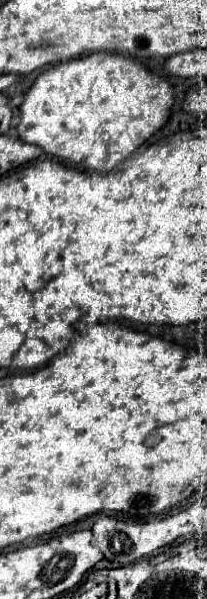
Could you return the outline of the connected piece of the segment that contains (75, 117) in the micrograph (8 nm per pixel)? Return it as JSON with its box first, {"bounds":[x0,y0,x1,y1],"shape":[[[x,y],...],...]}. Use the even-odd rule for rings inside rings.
{"bounds":[18,54,174,172],"shape":[[[88,54],[88,56],[82,56],[82,58],[74,58],[74,60],[68,60],[68,62],[60,62],[60,64],[52,64],[46,72],[42,72],[34,82],[32,86],[24,92],[24,100],[22,104],[18,106],[18,138],[28,142],[28,144],[36,144],[40,146],[46,154],[52,154],[52,156],[58,156],[62,160],[66,160],[68,164],[72,166],[82,166],[86,164],[86,170],[96,170],[96,172],[108,172],[112,170],[118,162],[122,162],[126,156],[130,156],[142,142],[146,142],[170,116],[170,108],[174,104],[174,88],[170,82],[166,82],[164,78],[148,72],[148,68],[144,64],[140,64],[138,60],[132,60],[132,58],[126,58],[126,56],[116,56],[116,54]]]}

